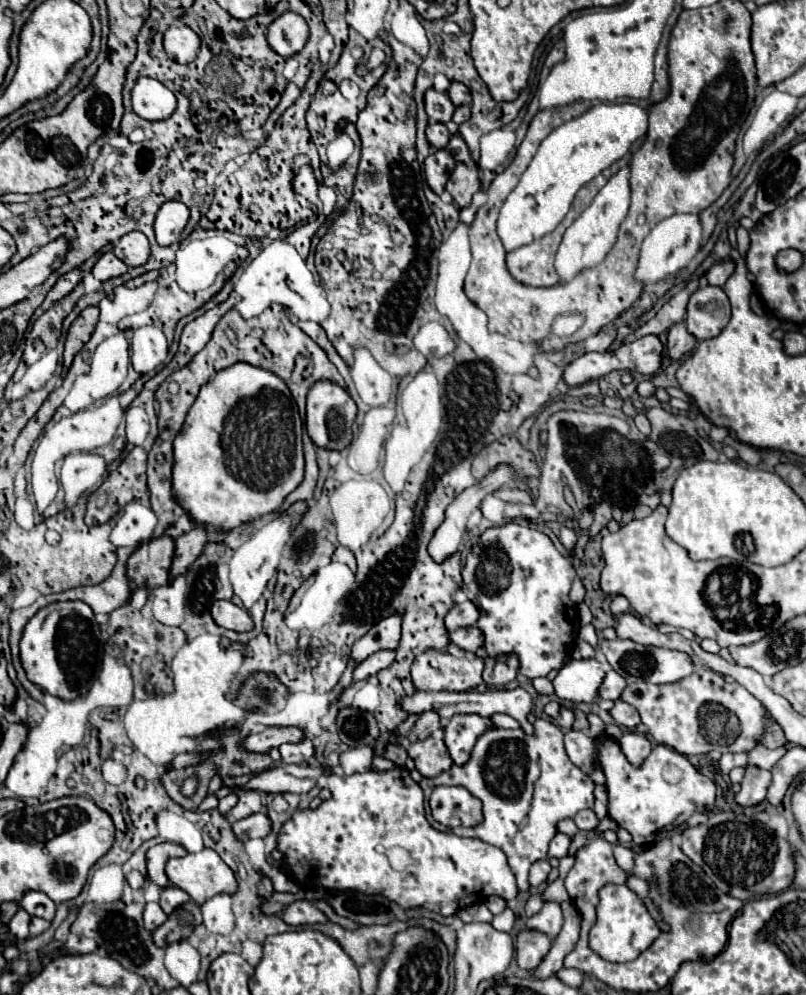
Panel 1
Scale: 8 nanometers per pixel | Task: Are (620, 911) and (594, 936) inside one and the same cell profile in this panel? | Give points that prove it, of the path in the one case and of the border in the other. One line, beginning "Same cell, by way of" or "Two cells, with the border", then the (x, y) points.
Same cell, by way of (604, 921)

